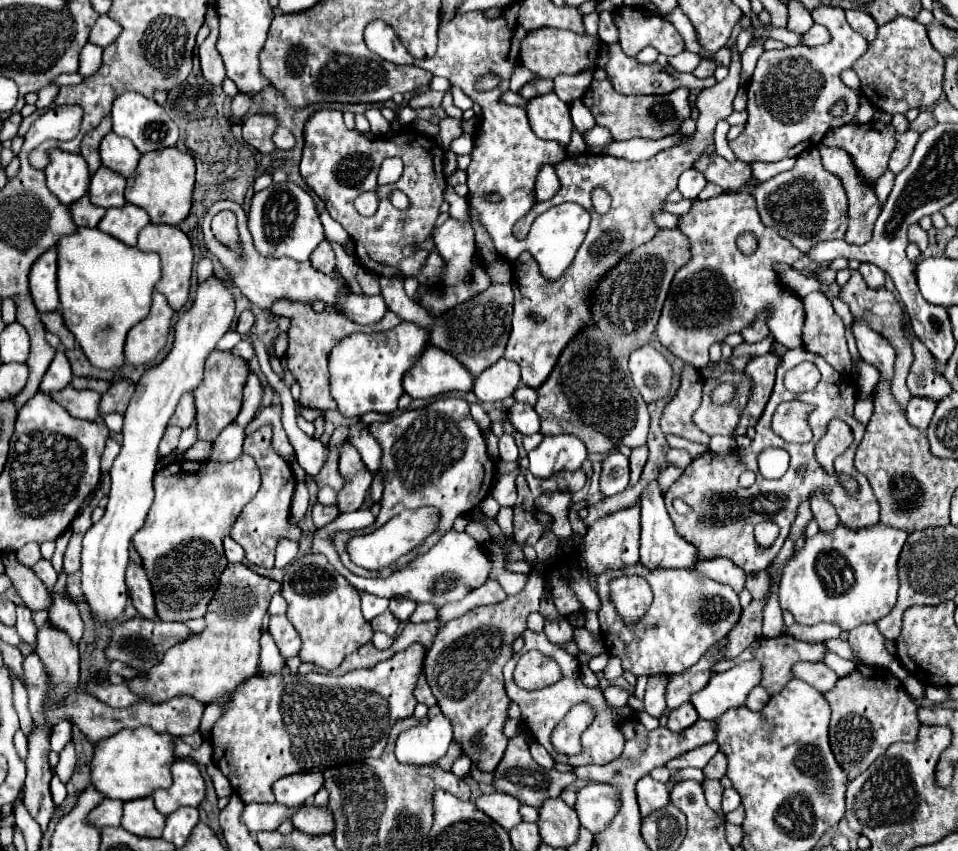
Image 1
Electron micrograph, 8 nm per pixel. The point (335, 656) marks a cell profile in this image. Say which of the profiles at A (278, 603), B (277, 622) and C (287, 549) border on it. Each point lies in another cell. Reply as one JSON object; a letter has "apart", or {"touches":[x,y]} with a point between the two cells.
{"A":{"touches":[285,600]},"B":{"touches":[295,630]},"C":{"touches":[291,562]}}

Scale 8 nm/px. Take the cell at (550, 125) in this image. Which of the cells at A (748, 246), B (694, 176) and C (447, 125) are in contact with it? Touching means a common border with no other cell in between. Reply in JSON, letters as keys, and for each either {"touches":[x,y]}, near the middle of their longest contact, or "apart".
{"A":"apart","B":"apart","C":"apart"}

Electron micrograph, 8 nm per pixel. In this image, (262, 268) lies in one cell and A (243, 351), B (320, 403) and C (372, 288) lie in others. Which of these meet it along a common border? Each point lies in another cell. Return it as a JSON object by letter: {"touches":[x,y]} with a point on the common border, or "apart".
{"A":"apart","B":{"touches":[352,320]},"C":{"touches":[372,294]}}

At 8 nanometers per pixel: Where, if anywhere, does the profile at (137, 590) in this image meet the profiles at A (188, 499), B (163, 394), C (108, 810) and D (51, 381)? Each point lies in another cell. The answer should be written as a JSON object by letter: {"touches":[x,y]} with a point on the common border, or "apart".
{"A":{"touches":[151,588]},"B":{"touches":[124,578]},"C":"apart","D":"apart"}

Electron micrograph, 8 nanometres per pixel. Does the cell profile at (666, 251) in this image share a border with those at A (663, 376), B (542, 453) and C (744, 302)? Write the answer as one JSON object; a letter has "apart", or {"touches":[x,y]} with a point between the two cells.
{"A":{"touches":[631,375]},"B":{"touches":[572,435]},"C":{"touches":[674,275]}}

